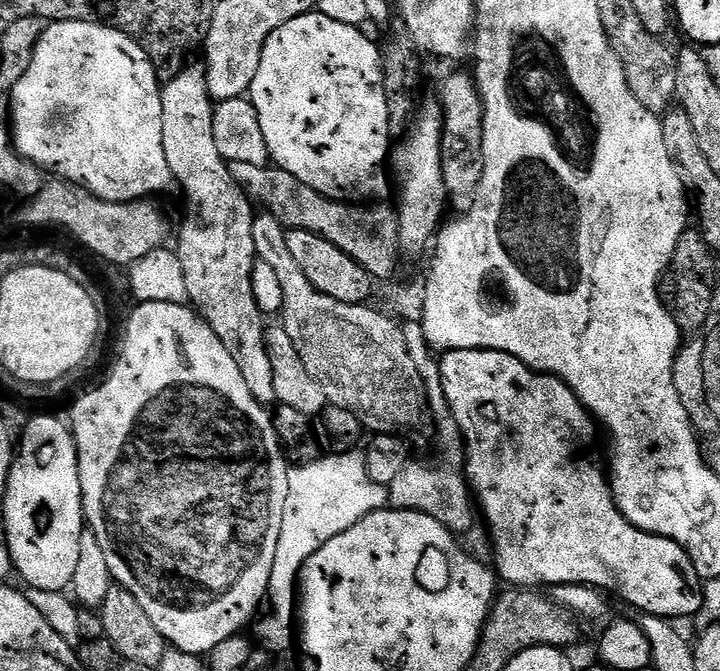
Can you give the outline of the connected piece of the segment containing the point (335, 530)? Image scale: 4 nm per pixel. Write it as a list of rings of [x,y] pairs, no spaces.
[[[359,451],[324,454],[314,464],[289,467],[282,534],[278,534],[278,550],[274,550],[274,570],[270,570],[266,603],[254,624],[256,640],[266,651],[288,652],[292,648],[292,628],[294,632],[298,624],[298,581],[304,569],[300,548],[305,547],[305,557],[318,554],[330,538],[338,538],[338,534],[350,530],[366,514],[386,507],[389,507],[388,489],[366,474],[364,457]]]

